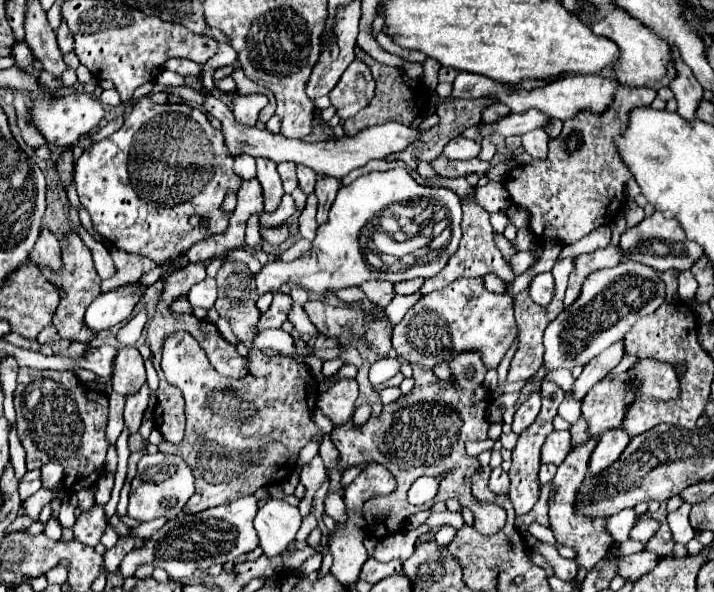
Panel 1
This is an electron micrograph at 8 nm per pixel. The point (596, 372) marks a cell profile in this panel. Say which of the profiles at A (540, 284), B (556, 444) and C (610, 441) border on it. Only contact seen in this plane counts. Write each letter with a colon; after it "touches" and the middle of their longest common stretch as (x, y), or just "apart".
A: apart
B: apart
C: apart

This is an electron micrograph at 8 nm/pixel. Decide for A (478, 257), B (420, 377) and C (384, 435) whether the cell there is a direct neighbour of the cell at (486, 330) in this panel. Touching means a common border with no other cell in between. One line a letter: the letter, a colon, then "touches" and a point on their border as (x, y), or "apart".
A: touches (453, 281)
B: touches (423, 368)
C: touches (470, 351)

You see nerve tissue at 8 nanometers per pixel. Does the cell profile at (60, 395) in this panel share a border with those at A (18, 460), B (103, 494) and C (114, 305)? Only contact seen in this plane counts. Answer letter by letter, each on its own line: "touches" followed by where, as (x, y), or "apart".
A: touches (22, 446)
B: touches (98, 479)
C: apart

